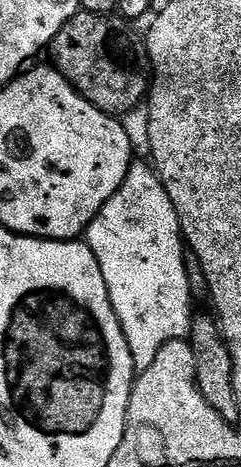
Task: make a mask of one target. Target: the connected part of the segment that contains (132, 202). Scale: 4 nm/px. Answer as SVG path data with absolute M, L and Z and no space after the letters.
M131 163L120 190L116 190L116 194L112 194L112 198L104 202L104 206L86 229L84 240L89 244L92 254L96 254L96 262L100 262L100 274L104 274L108 298L126 335L128 350L132 350L134 371L139 373L148 370L148 366L152 366L152 358L156 358L165 344L189 337L192 319L192 301L184 270L182 227L178 221L176 206L172 206L172 198L168 198L168 190L164 190L161 178L149 163Z

